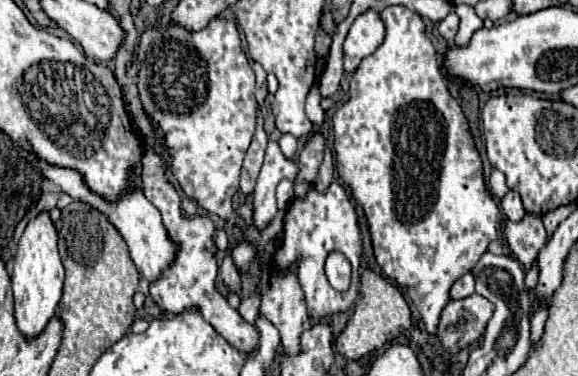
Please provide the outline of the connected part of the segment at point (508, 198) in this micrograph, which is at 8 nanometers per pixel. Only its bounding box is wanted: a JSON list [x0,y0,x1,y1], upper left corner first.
[501,190,525,222]

